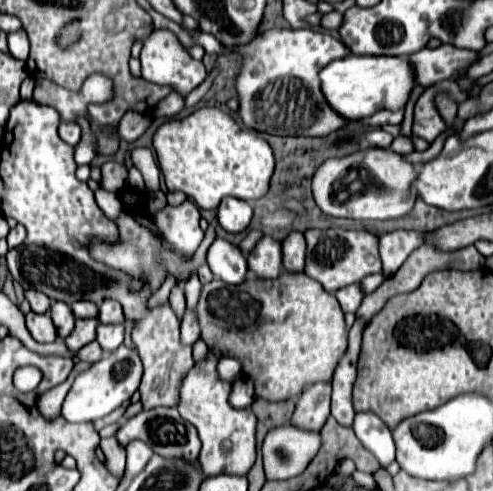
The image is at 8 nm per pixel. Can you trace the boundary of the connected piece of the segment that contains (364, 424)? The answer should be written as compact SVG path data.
M357 414L353 430L361 444L387 468L395 460L395 444L391 430L375 414Z

